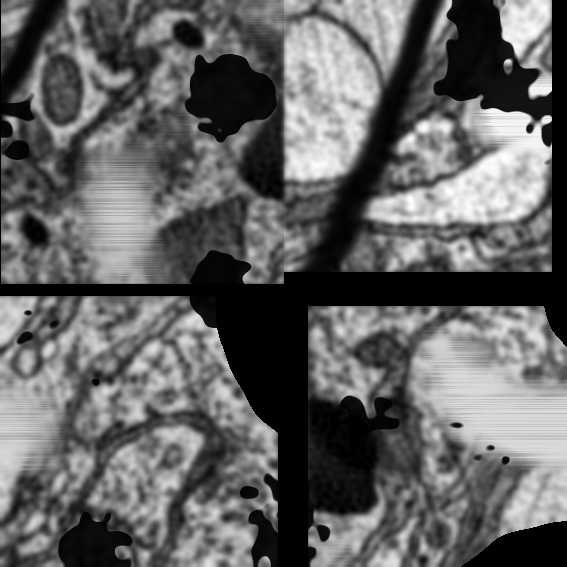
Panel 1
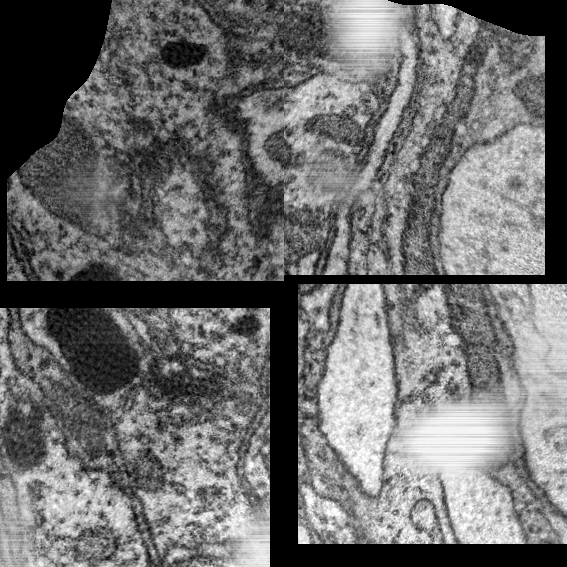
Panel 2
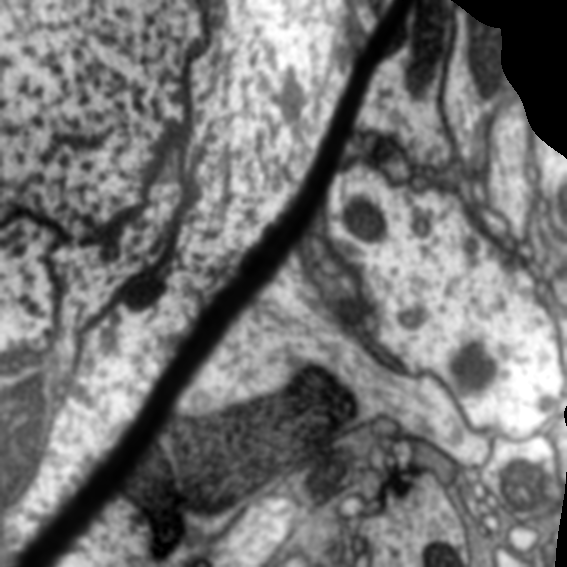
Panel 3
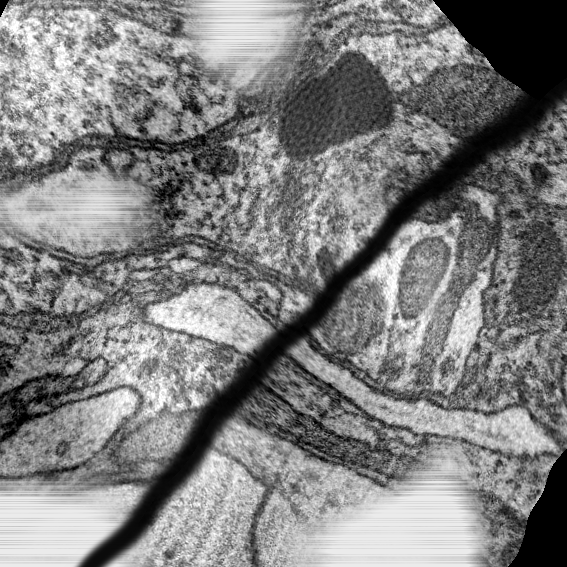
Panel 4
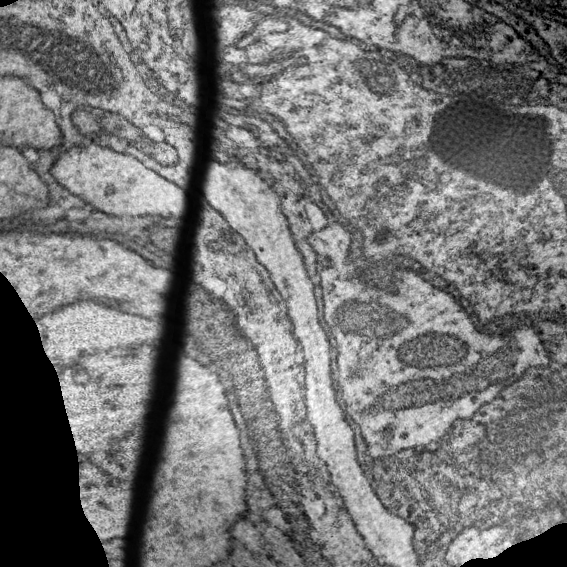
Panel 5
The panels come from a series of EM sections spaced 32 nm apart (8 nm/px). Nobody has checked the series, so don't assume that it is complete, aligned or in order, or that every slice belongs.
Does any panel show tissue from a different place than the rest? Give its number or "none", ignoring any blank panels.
3

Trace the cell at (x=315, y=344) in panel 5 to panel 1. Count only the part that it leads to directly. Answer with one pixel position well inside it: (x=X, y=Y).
(x=502, y=187)

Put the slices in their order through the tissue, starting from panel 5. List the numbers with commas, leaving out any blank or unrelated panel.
5, 4, 1, 2

